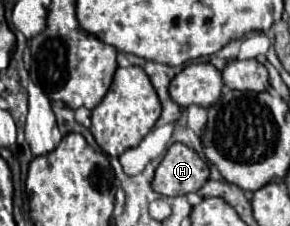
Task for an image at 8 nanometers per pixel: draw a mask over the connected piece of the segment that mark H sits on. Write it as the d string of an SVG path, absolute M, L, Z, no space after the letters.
M171 144L153 176L153 190L163 196L197 192L207 182L209 166L189 146Z

